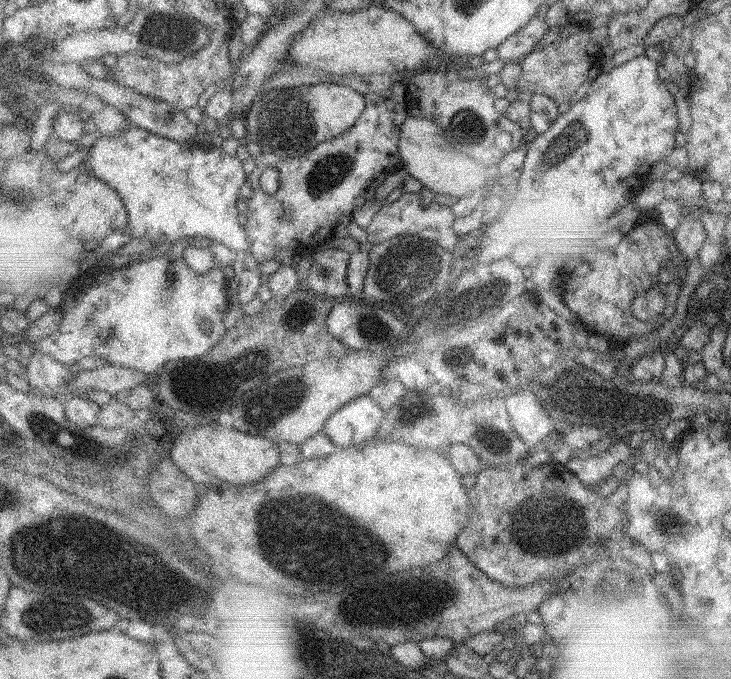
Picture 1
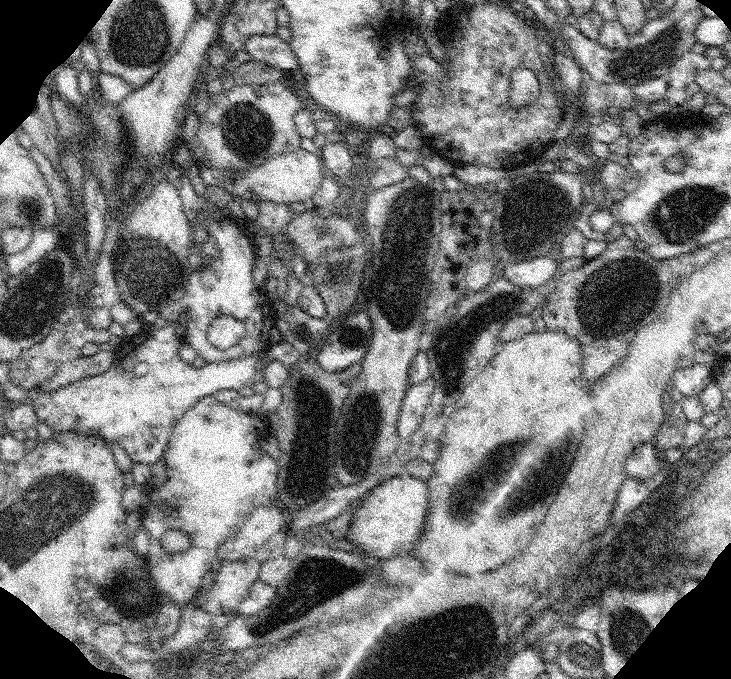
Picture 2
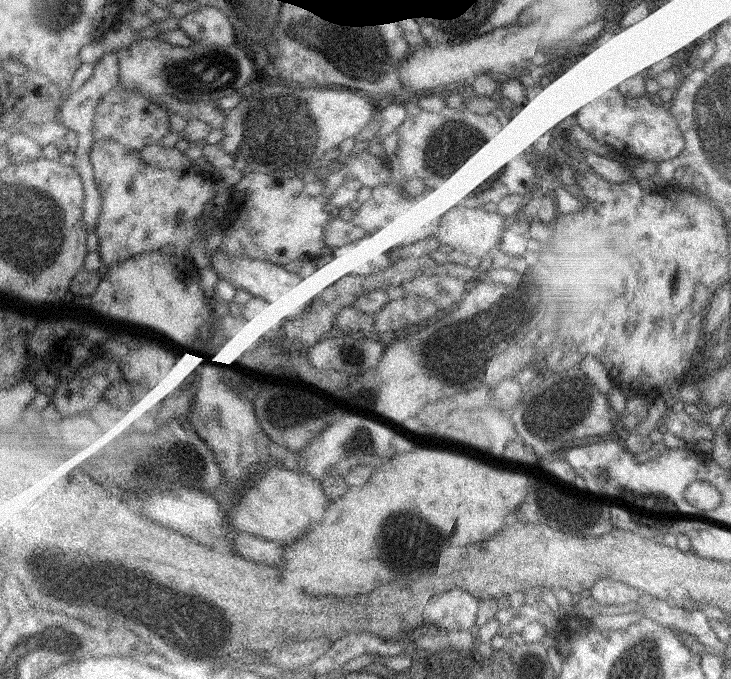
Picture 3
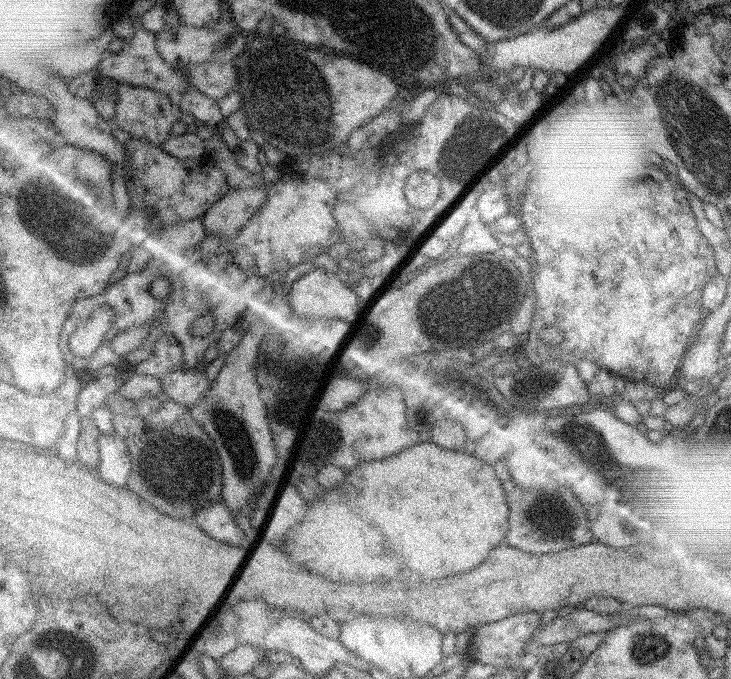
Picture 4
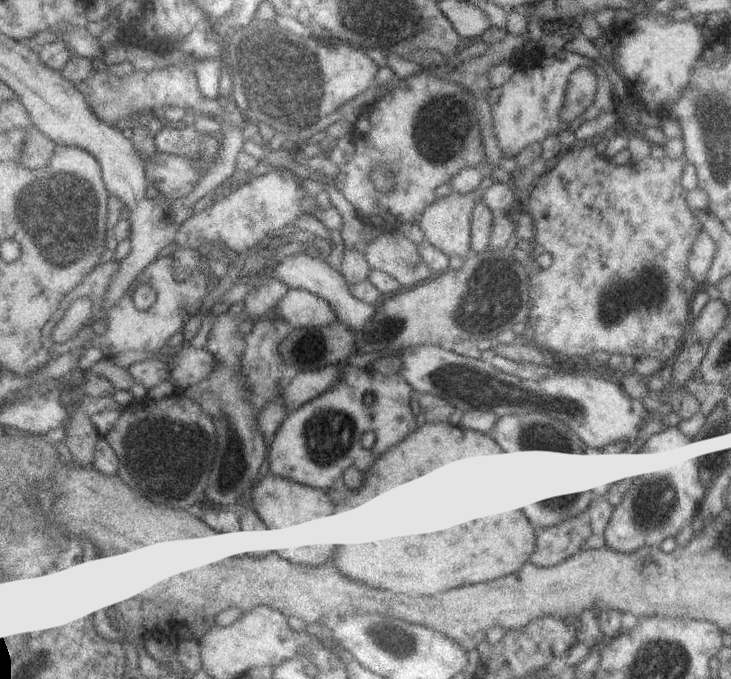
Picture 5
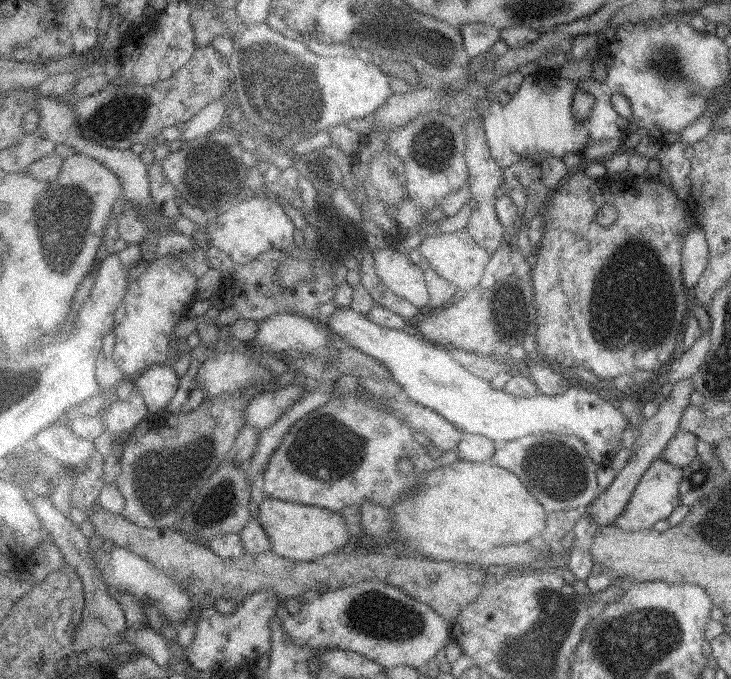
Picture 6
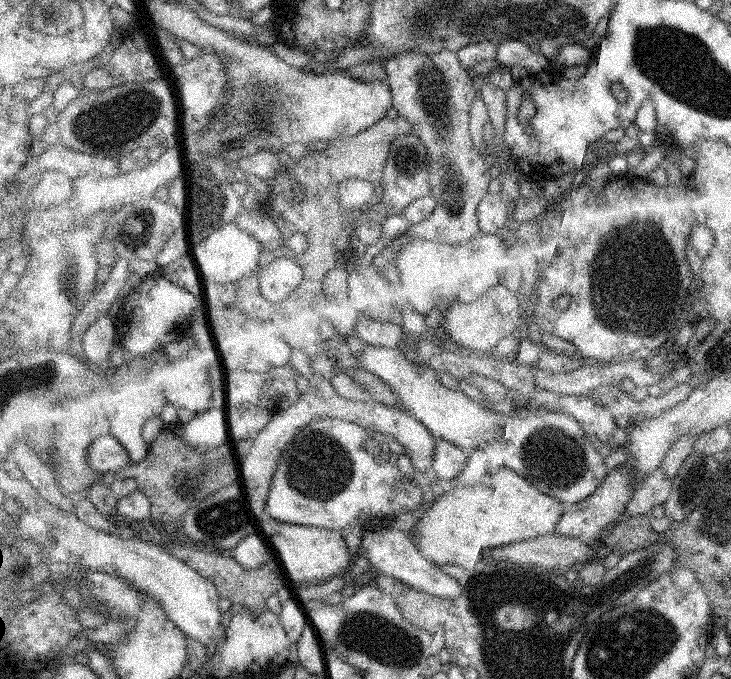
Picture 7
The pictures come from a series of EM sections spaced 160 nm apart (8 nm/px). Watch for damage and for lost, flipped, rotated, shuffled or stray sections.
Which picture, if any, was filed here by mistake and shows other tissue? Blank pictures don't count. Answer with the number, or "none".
none

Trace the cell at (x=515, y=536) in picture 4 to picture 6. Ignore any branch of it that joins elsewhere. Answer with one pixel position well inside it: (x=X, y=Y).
(x=559, y=524)

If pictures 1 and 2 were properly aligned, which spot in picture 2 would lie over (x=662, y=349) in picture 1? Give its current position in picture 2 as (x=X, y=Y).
(x=560, y=120)

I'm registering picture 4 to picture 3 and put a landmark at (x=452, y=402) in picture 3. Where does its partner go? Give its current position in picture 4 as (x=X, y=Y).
(x=428, y=359)

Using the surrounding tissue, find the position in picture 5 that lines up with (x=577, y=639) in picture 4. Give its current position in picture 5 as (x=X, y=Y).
(x=592, y=656)

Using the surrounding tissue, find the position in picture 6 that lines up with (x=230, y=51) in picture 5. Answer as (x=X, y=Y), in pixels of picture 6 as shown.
(x=233, y=66)

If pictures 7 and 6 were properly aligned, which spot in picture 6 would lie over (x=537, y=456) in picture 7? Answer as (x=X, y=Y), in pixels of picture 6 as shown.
(x=541, y=467)

